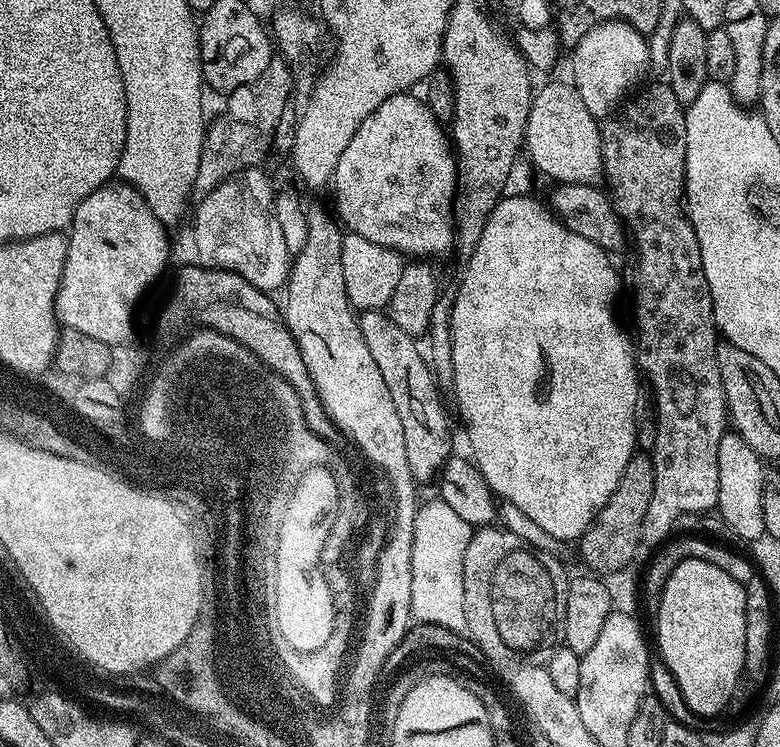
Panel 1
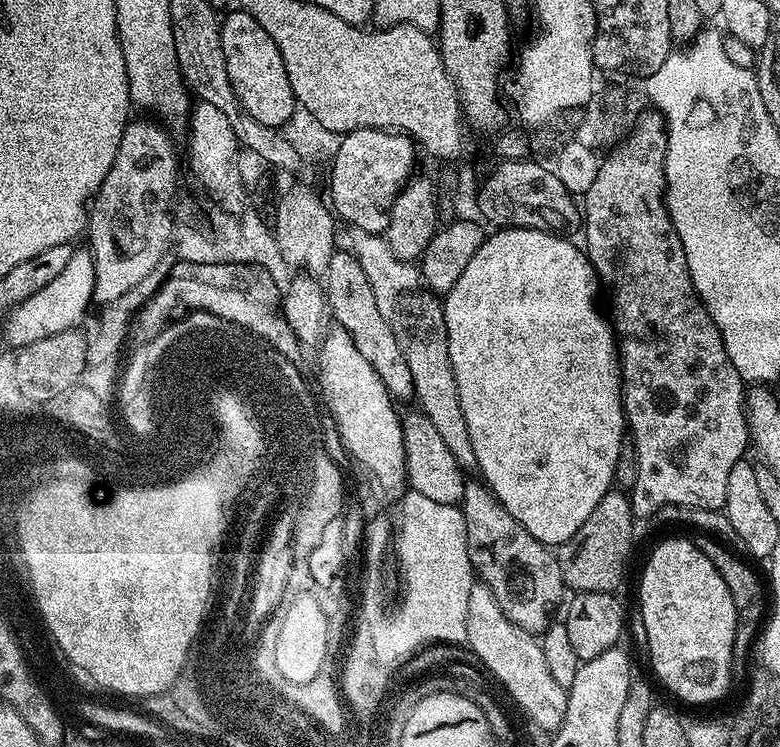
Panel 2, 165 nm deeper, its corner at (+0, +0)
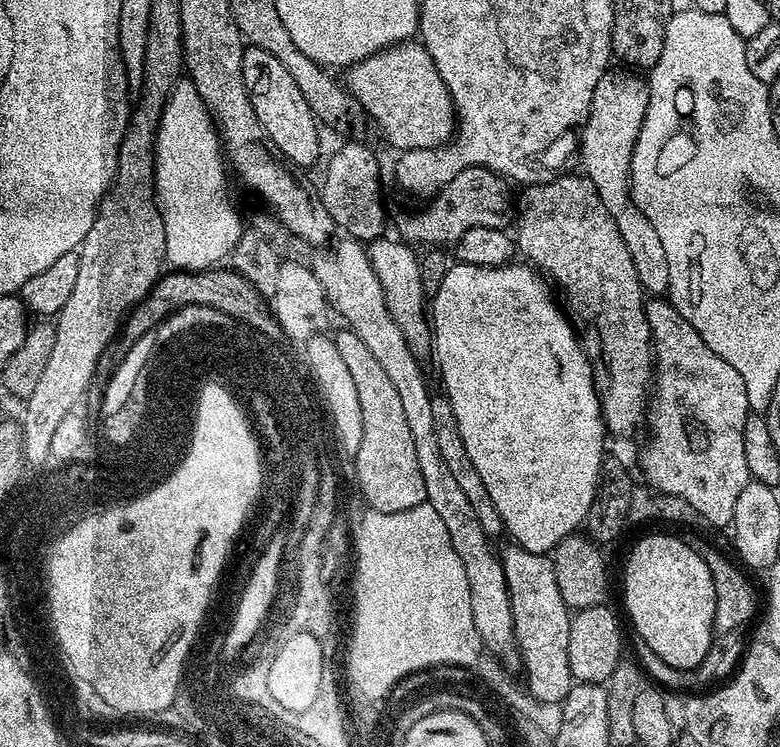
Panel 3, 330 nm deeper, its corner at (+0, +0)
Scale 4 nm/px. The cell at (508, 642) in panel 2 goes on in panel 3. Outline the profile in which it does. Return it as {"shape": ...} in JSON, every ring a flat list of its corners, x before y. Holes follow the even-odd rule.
{"shape":[[351,238,338,240,333,252,324,252,310,260,312,273,318,282,322,282,329,305,340,311,348,323,345,325,358,334,362,342,366,342,370,354,374,354,382,371,390,377,390,382,394,382,394,391,402,401,406,423,410,426,410,438,414,438,414,454,418,454,418,470,422,470,425,501,438,510,438,518,442,518,442,523,446,525,446,534,450,534,450,542,454,542,454,550,458,558,462,558,462,566,466,569,466,582,470,585,470,610,474,613,474,626,480,635,481,645,487,651,489,648,493,657,503,654,511,659,512,639,516,637,516,631,506,574,497,549,492,549,493,541,486,530,482,530,482,522,478,522,478,513,474,511,474,506,470,506,466,493,458,487,450,466,446,466,446,458,442,458,434,431,433,393,428,392,428,384,419,366,421,363,406,346,406,340,398,330,398,322,390,318,381,283,374,274,365,245]]}

